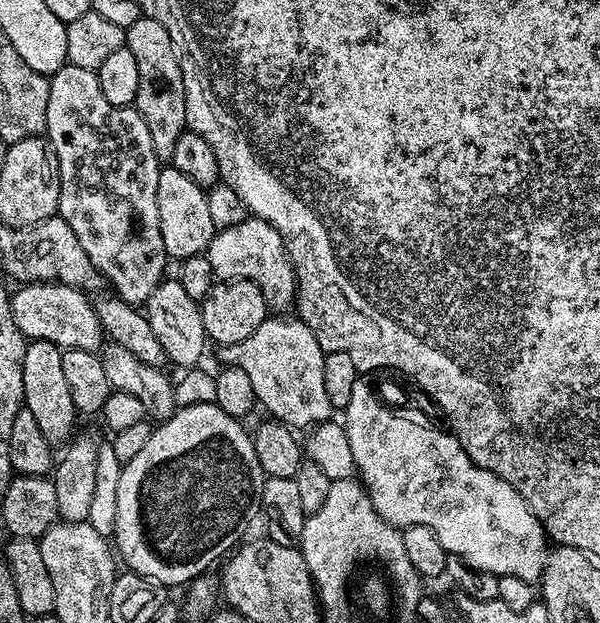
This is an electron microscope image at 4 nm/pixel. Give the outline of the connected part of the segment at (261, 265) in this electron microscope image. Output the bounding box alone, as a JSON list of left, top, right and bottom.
[206,216,296,312]

